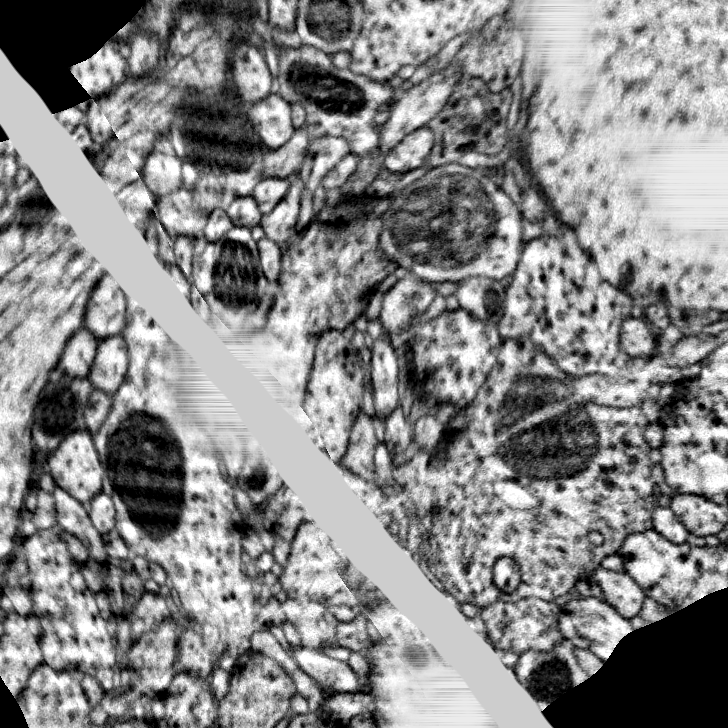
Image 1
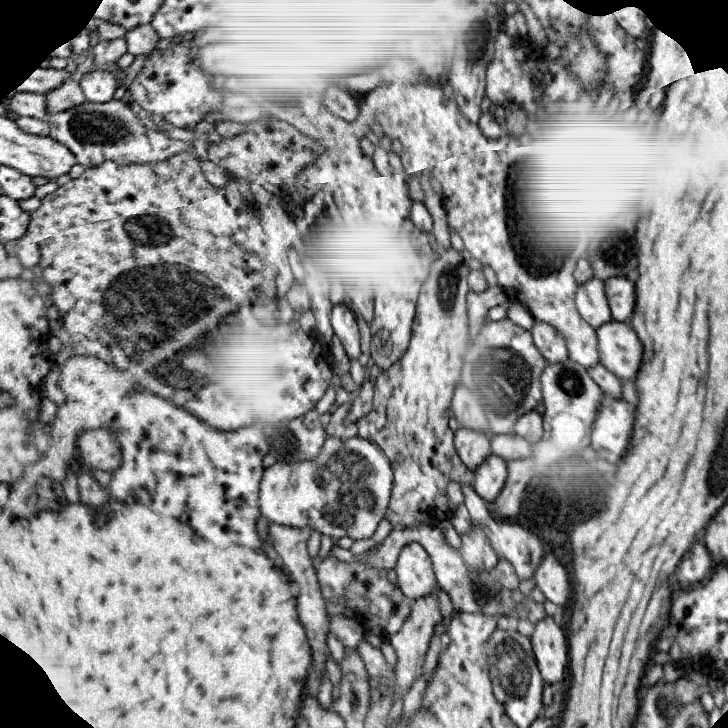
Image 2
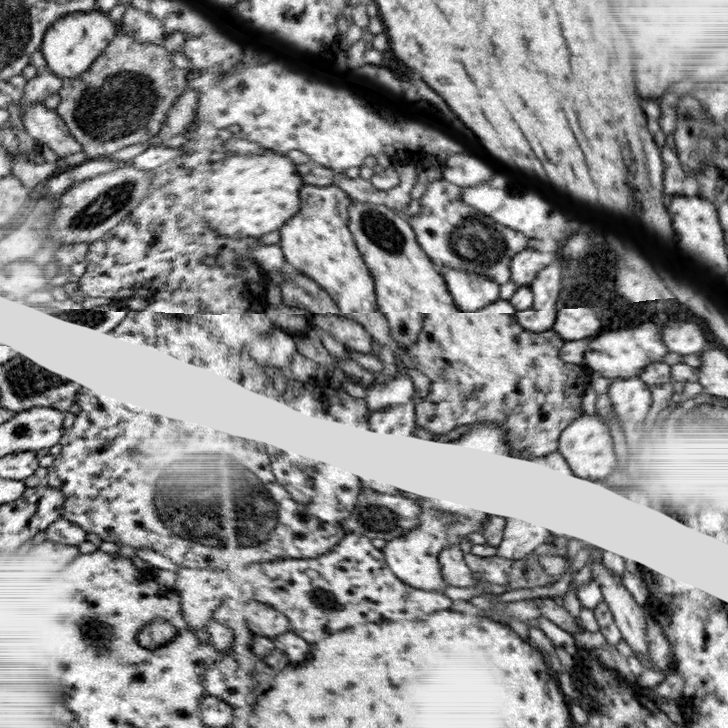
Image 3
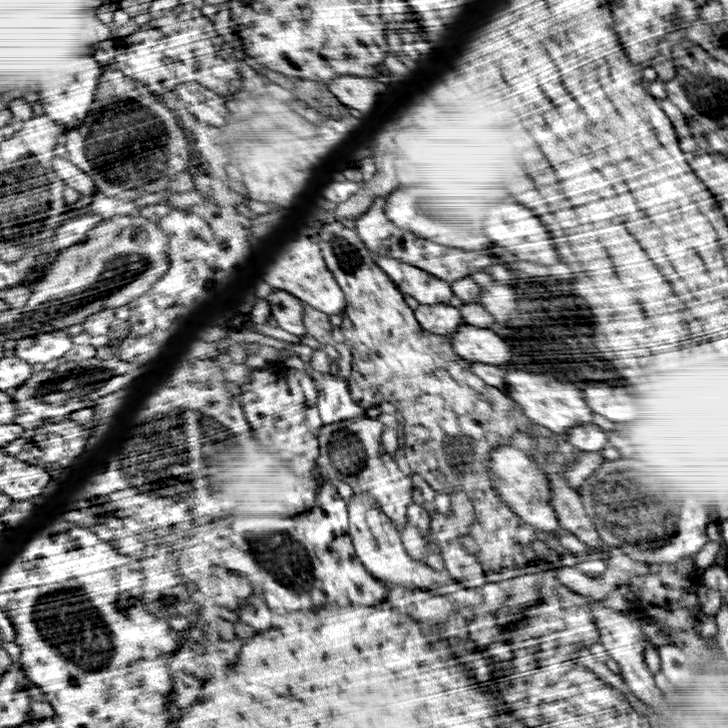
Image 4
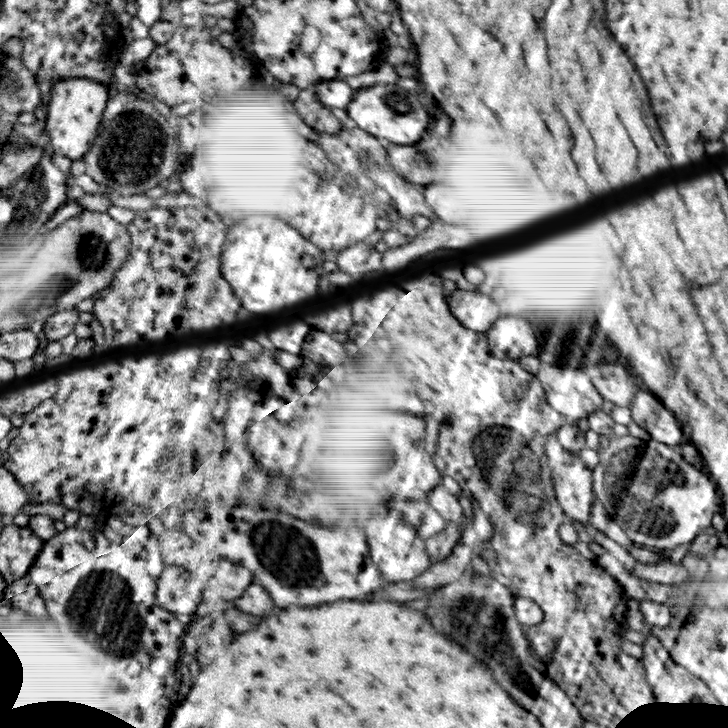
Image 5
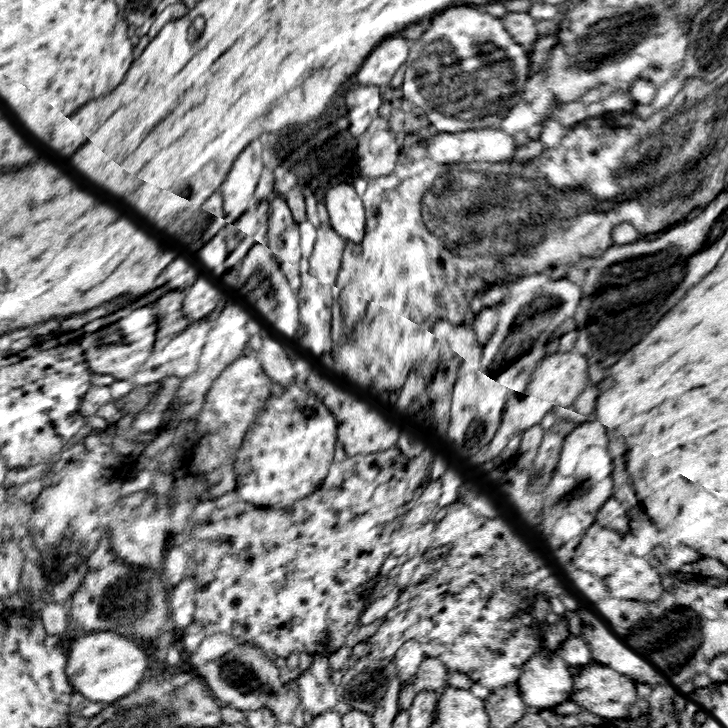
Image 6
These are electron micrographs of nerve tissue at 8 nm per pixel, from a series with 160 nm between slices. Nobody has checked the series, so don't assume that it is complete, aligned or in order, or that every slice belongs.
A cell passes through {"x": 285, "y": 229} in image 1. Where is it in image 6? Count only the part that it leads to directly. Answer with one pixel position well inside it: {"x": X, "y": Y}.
{"x": 326, "y": 258}

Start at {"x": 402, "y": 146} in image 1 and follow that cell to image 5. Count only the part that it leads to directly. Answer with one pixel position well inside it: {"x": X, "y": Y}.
{"x": 574, "y": 484}

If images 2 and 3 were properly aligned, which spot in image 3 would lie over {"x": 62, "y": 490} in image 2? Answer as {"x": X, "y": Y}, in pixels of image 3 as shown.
{"x": 275, "y": 673}

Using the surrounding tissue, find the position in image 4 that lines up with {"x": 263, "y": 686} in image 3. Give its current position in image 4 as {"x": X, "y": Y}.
{"x": 235, "y": 667}

